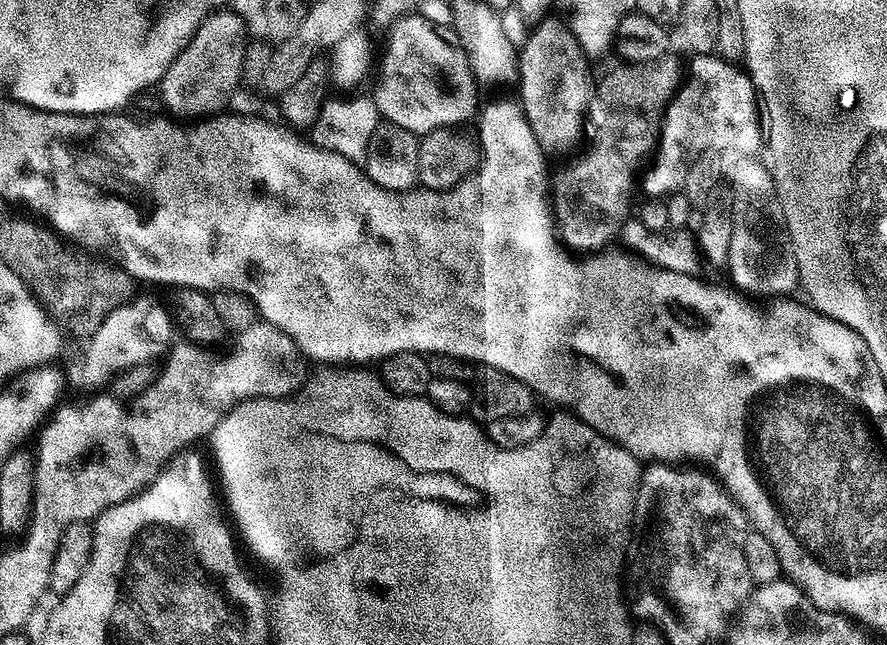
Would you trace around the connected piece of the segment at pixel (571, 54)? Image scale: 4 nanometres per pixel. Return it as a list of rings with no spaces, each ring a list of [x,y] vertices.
[[[545,18],[535,25],[536,28],[524,40],[524,49],[518,52],[518,85],[520,84],[519,103],[524,110],[524,117],[530,122],[530,130],[536,135],[545,153],[564,152],[576,143],[581,143],[584,130],[584,118],[588,103],[592,100],[594,79],[588,73],[589,57],[580,49],[580,43],[574,38],[563,19]]]

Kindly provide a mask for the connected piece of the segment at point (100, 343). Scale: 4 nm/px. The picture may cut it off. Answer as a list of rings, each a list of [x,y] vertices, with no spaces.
[[[150,296],[133,297],[127,304],[111,312],[103,320],[102,326],[89,337],[80,372],[83,384],[88,388],[107,385],[122,369],[151,363],[159,353],[165,355],[171,345],[172,322],[174,323],[171,311],[169,312],[160,301]]]

